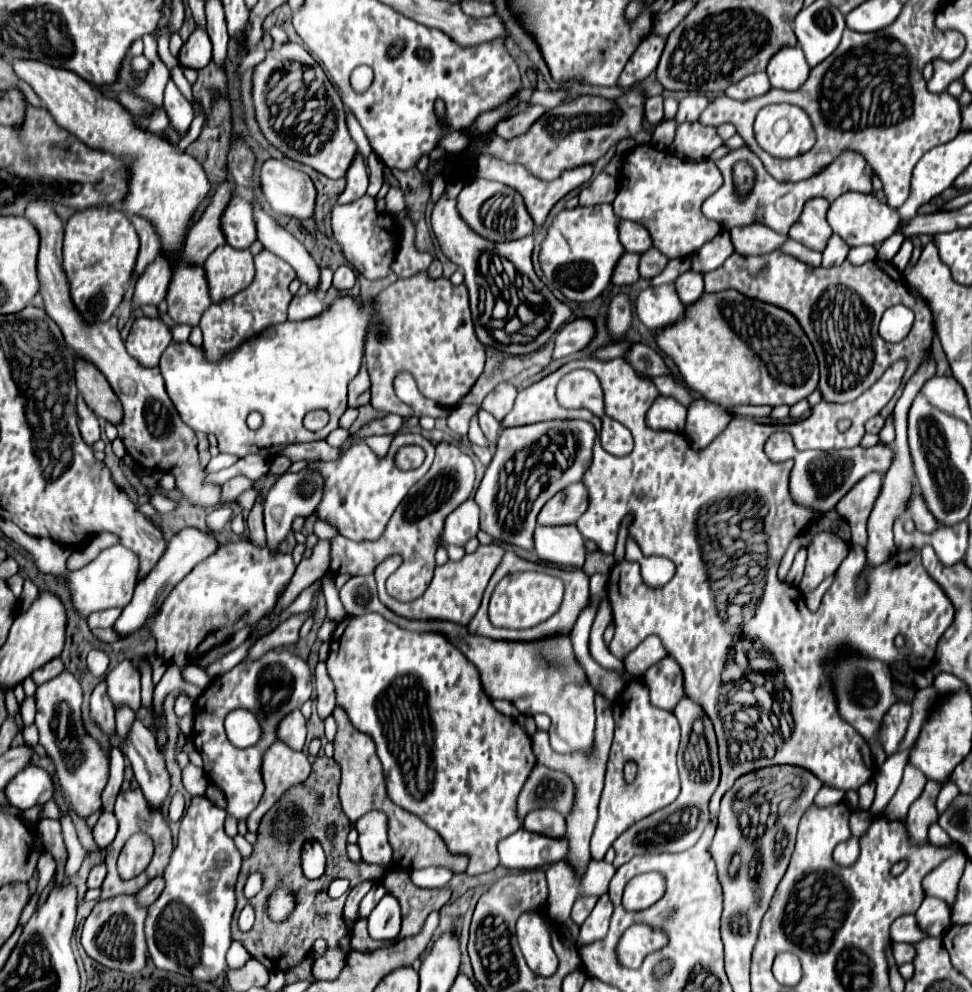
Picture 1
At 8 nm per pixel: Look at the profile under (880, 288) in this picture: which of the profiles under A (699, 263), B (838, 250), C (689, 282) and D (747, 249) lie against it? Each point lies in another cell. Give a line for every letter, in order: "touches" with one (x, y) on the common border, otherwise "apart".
A: touches (720, 265)
B: touches (834, 265)
C: touches (703, 282)
D: touches (741, 254)

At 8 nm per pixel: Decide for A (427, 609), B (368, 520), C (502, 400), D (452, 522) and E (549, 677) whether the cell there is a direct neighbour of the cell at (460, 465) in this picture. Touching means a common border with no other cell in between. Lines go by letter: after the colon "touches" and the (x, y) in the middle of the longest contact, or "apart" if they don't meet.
A: touches (394, 572)
B: touches (396, 506)
C: apart
D: touches (446, 518)
E: touches (355, 576)

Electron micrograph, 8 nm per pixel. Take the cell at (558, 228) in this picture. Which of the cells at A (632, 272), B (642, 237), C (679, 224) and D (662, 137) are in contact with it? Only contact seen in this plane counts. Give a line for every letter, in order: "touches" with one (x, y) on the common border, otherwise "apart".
A: touches (615, 267)
B: touches (619, 236)
C: touches (614, 211)
D: apart

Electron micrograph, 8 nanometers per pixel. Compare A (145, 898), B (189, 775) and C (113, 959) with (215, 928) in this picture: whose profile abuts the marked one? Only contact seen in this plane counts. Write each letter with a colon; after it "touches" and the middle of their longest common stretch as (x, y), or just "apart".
A: touches (160, 892)
B: touches (196, 796)
C: touches (144, 933)

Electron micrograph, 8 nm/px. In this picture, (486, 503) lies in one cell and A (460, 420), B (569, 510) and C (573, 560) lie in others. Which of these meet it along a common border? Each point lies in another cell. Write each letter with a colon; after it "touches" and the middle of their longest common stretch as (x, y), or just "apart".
A: apart
B: touches (552, 496)
C: touches (533, 537)

